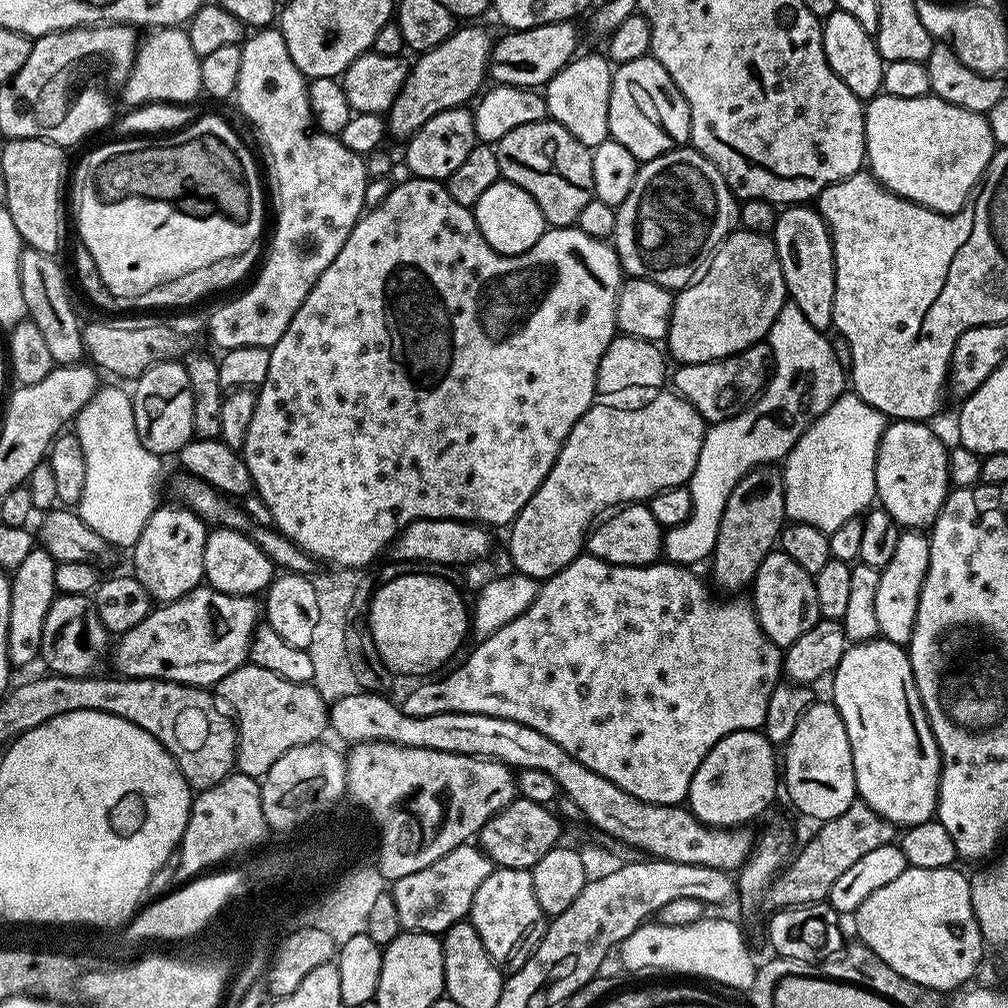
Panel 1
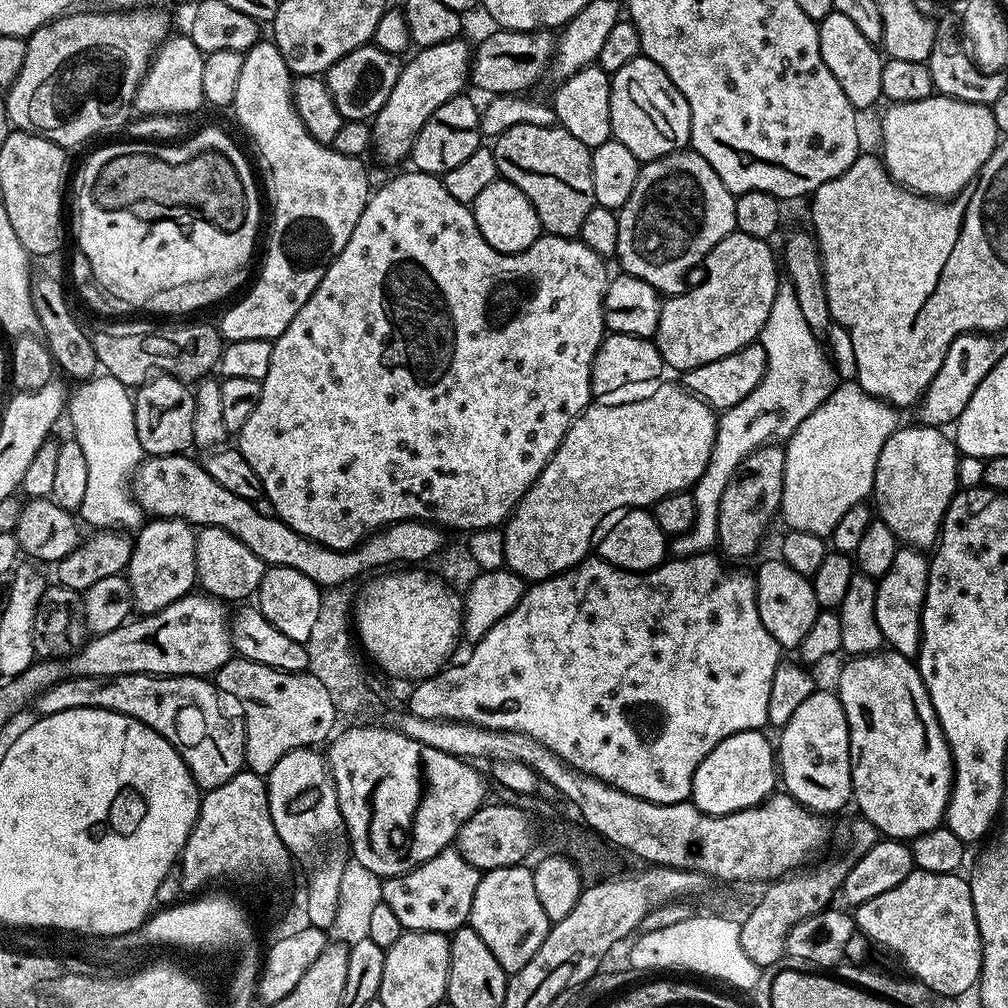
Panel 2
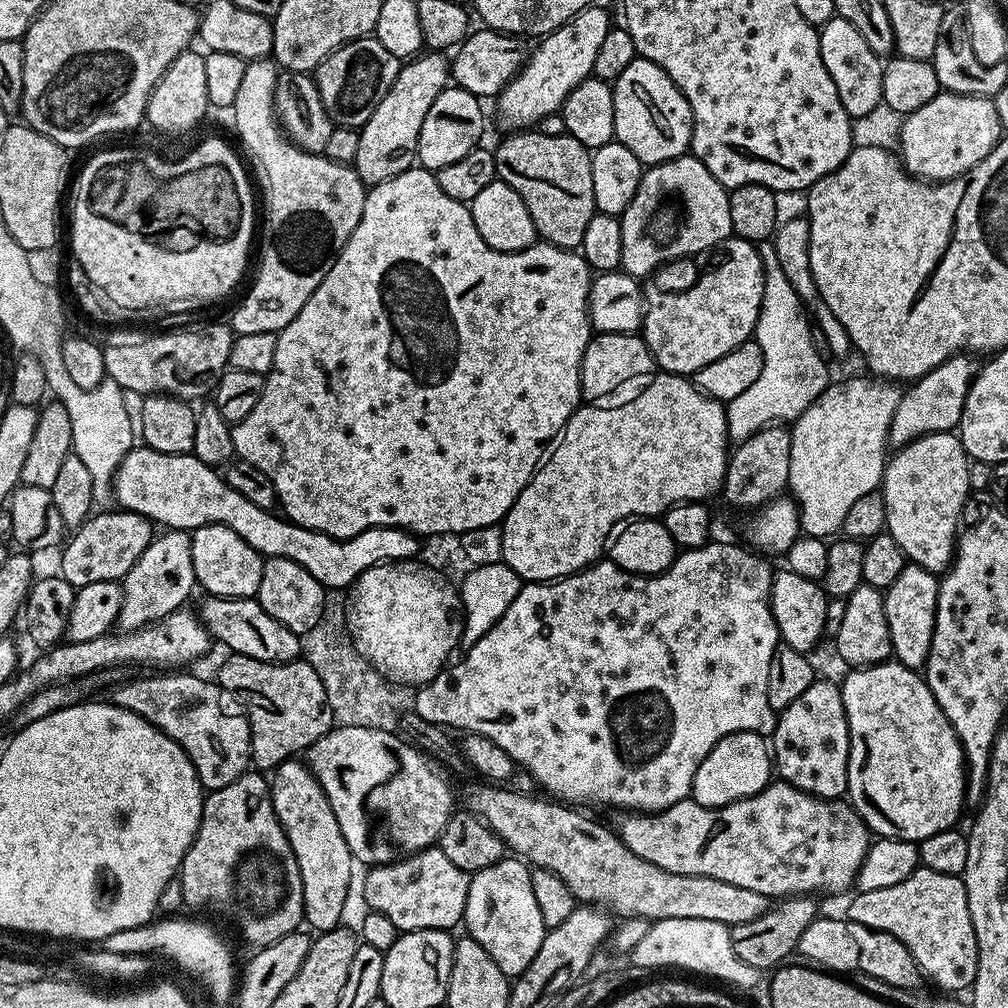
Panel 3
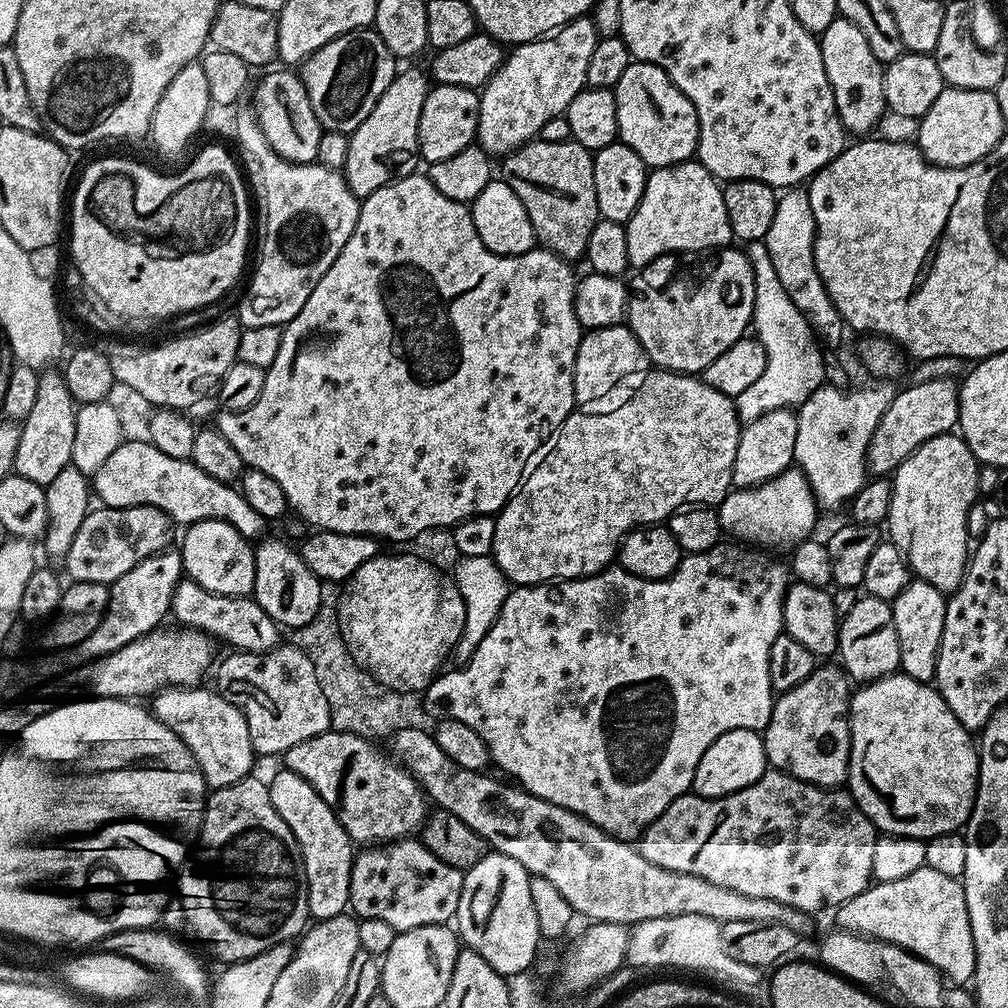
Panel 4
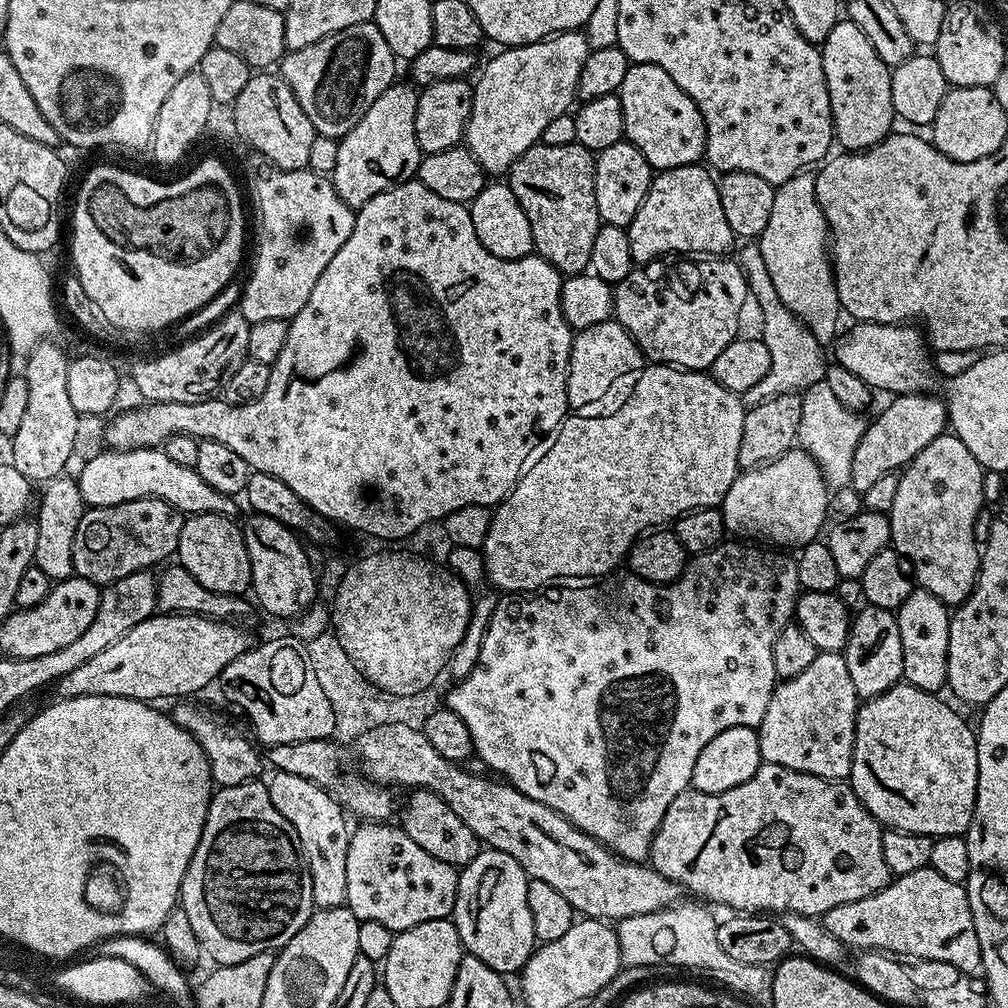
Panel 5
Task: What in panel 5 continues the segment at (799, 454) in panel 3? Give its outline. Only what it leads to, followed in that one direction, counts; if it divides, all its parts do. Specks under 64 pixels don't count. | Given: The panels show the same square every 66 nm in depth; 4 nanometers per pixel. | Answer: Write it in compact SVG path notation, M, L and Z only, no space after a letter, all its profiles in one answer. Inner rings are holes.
M825 379L803 389L800 397L802 400L802 417L799 423L799 434L797 436L799 445L815 459L816 464L820 467L820 472L824 476L824 480L827 481L829 487L832 487L833 489L842 486L847 487L850 478L850 463L853 462L854 450L857 448L857 444L864 433L866 427L865 420L863 421L859 417L861 415L855 409L842 406Z

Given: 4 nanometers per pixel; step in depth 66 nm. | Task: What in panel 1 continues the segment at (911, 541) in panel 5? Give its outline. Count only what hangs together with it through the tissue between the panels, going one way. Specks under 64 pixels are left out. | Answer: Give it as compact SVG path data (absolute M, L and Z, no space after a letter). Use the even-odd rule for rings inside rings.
M892 420L877 448L876 500L904 530L928 530L950 491L949 449L920 420Z

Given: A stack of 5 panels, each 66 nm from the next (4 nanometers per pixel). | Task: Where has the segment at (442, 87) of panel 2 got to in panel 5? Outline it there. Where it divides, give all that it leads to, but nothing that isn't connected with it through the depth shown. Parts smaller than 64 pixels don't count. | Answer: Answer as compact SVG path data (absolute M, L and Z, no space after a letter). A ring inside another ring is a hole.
M393 82L376 99L374 106L340 140L338 166L331 174L333 186L342 202L358 210L374 194L382 194L387 188L395 188L416 175L420 165L421 151L414 134L414 118L418 114L418 92L411 83Z

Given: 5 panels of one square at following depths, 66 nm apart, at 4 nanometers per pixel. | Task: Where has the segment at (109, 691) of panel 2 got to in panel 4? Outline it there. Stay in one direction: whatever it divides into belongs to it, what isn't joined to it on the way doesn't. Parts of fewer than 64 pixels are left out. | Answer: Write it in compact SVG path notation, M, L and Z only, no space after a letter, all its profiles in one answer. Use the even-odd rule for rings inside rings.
M204 687L163 688L151 697L150 711L182 738L204 776L205 785L215 790L253 775L252 763L257 763L258 757L250 742L250 726L242 718L232 720L232 703L219 691Z

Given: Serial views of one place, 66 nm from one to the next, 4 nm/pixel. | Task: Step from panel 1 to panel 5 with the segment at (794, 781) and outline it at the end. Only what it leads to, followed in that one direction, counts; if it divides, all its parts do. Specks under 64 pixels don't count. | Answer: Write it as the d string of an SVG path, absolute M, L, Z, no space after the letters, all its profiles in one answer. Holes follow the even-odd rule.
M817 652L814 662L789 680L780 680L770 694L766 714L758 729L760 758L765 764L777 764L802 774L814 774L827 780L847 781L852 775L852 751L856 737L856 709L858 697L854 682L846 670L846 662L839 652Z

